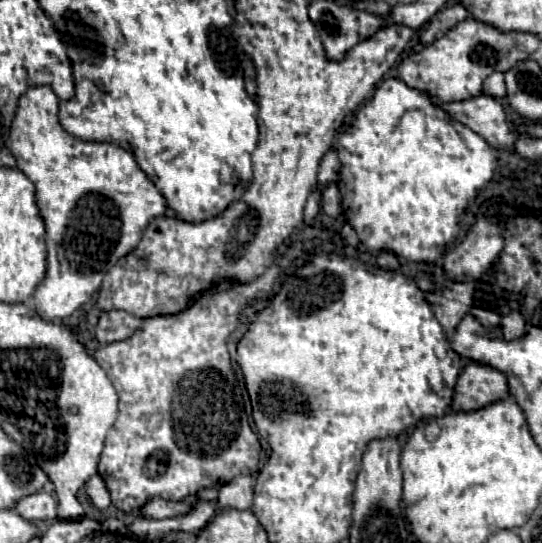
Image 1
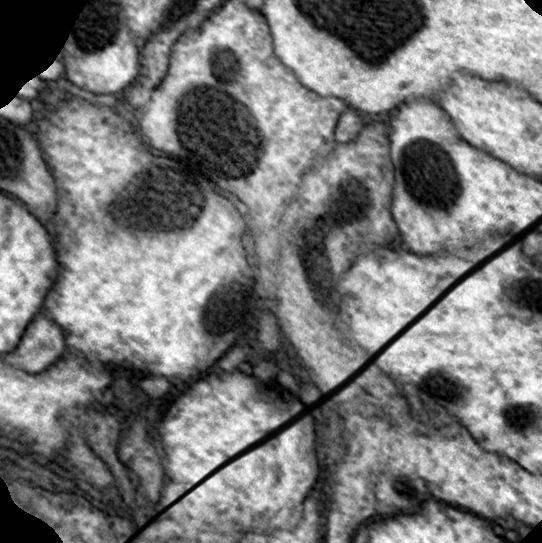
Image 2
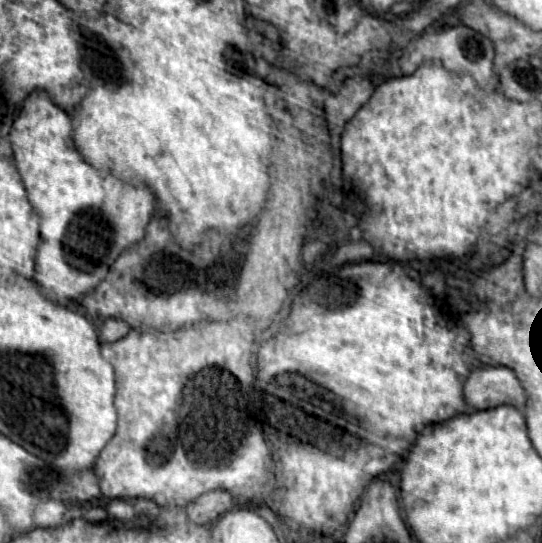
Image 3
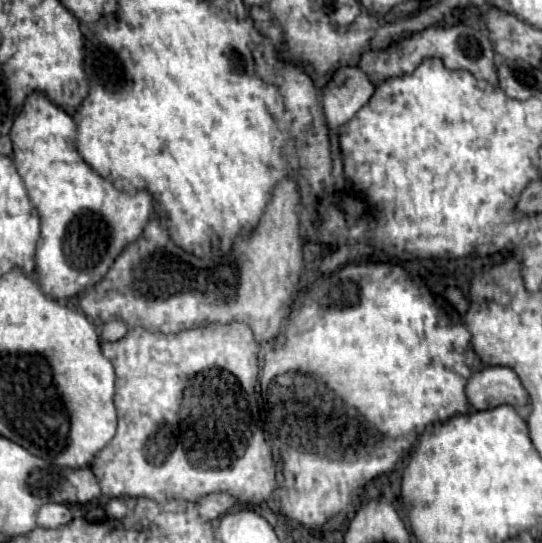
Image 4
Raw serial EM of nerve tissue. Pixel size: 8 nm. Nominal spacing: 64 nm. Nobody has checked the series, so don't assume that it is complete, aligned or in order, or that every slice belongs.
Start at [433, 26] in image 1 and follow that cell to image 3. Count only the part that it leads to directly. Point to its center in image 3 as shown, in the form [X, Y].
[512, 41]

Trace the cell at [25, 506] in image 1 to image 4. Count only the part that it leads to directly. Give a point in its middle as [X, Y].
[58, 516]

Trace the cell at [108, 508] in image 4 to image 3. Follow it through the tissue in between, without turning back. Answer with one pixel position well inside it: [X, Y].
[120, 510]

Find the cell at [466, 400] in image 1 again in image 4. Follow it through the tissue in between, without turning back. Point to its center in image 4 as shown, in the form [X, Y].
[506, 387]

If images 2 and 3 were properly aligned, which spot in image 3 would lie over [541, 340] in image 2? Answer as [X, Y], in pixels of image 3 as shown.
[128, 24]

